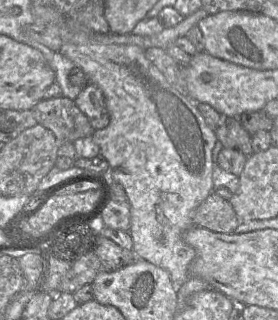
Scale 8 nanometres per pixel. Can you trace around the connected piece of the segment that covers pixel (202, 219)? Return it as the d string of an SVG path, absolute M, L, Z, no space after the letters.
M212 192L193 212L194 227L230 234L241 224L229 201Z

